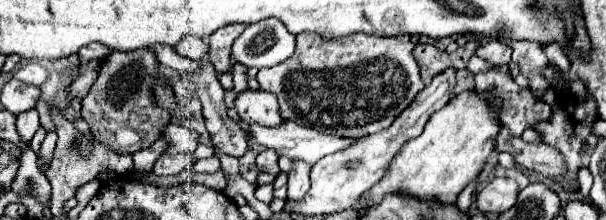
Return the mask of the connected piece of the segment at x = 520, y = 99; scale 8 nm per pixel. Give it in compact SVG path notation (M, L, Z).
M497 70L481 72L475 76L477 90L491 90L495 94L495 104L501 106L501 122L509 128L513 136L551 118L551 106L547 102L535 100L527 88L519 88L511 76Z

